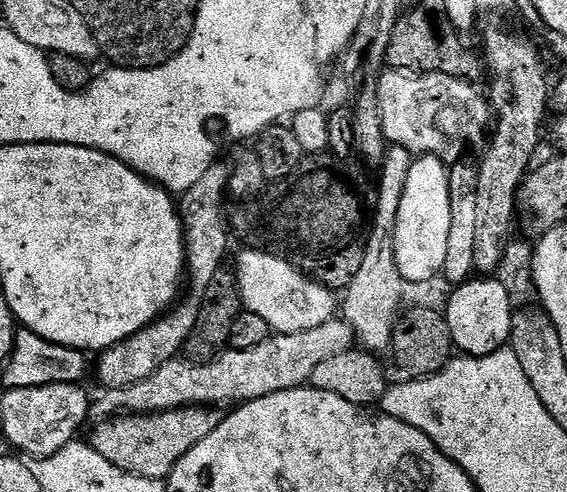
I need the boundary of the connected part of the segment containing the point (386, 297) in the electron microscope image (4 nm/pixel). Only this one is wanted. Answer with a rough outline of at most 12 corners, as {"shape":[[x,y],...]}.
{"shape":[[392,145],[379,168],[362,268],[342,293],[361,350],[391,346],[406,282],[394,255],[414,157]]}

